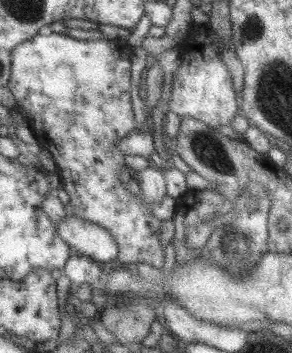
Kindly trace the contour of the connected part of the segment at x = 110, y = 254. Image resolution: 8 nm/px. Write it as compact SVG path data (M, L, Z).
M67 215L67 218L57 224L58 232L68 242L75 253L90 257L101 263L118 259L120 254L117 238L103 226L83 220L77 215Z

